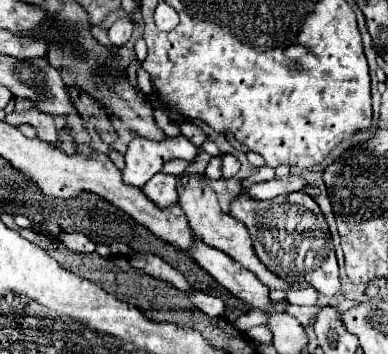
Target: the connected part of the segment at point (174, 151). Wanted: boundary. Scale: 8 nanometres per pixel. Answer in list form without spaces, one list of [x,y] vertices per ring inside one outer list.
[[[182,135],[160,142],[137,136],[128,143],[122,179],[128,185],[144,187],[144,183],[152,175],[161,171],[164,161],[173,159],[191,161],[196,155],[197,147]]]

